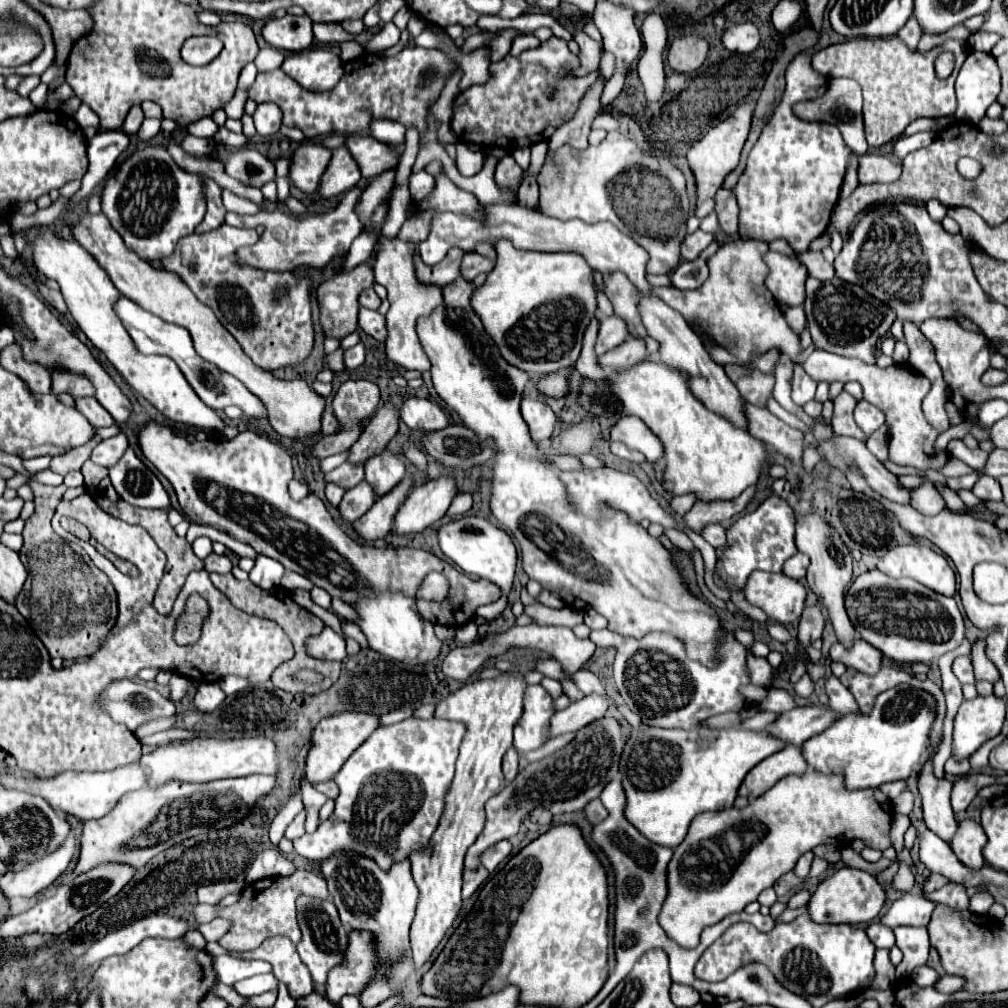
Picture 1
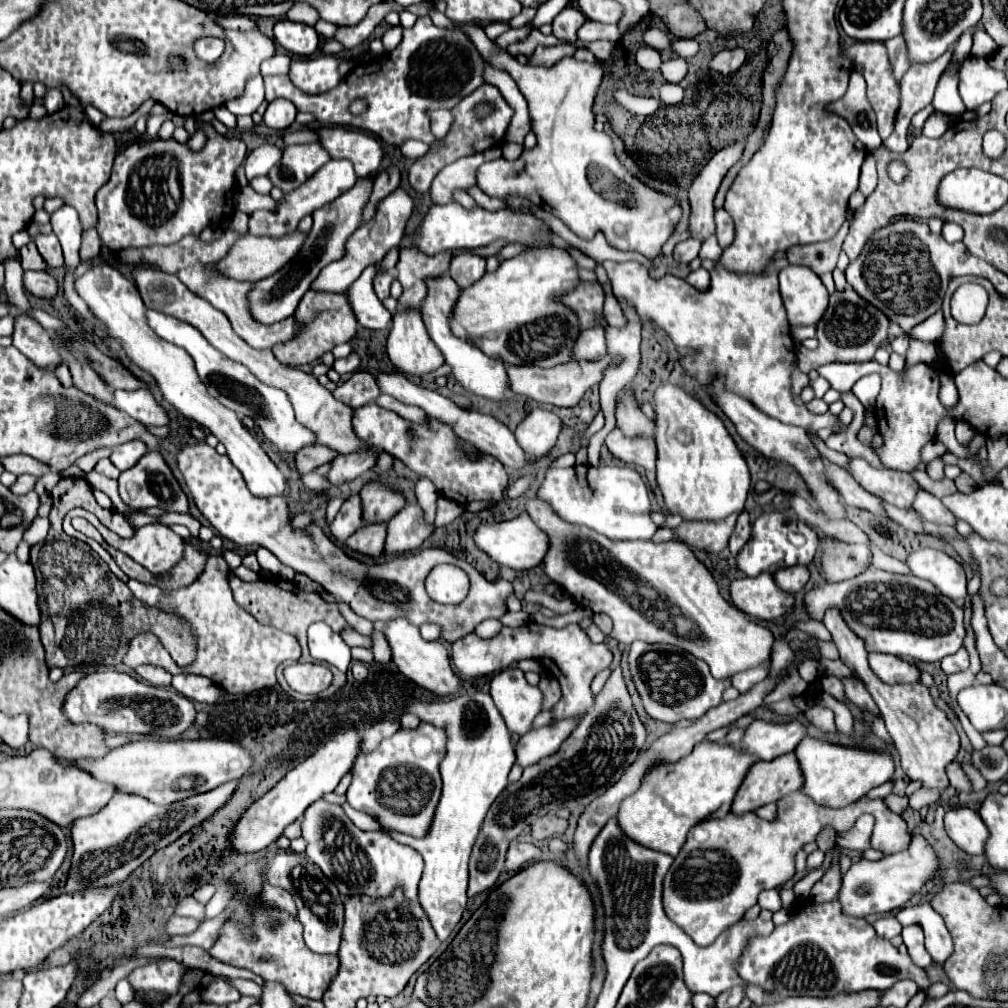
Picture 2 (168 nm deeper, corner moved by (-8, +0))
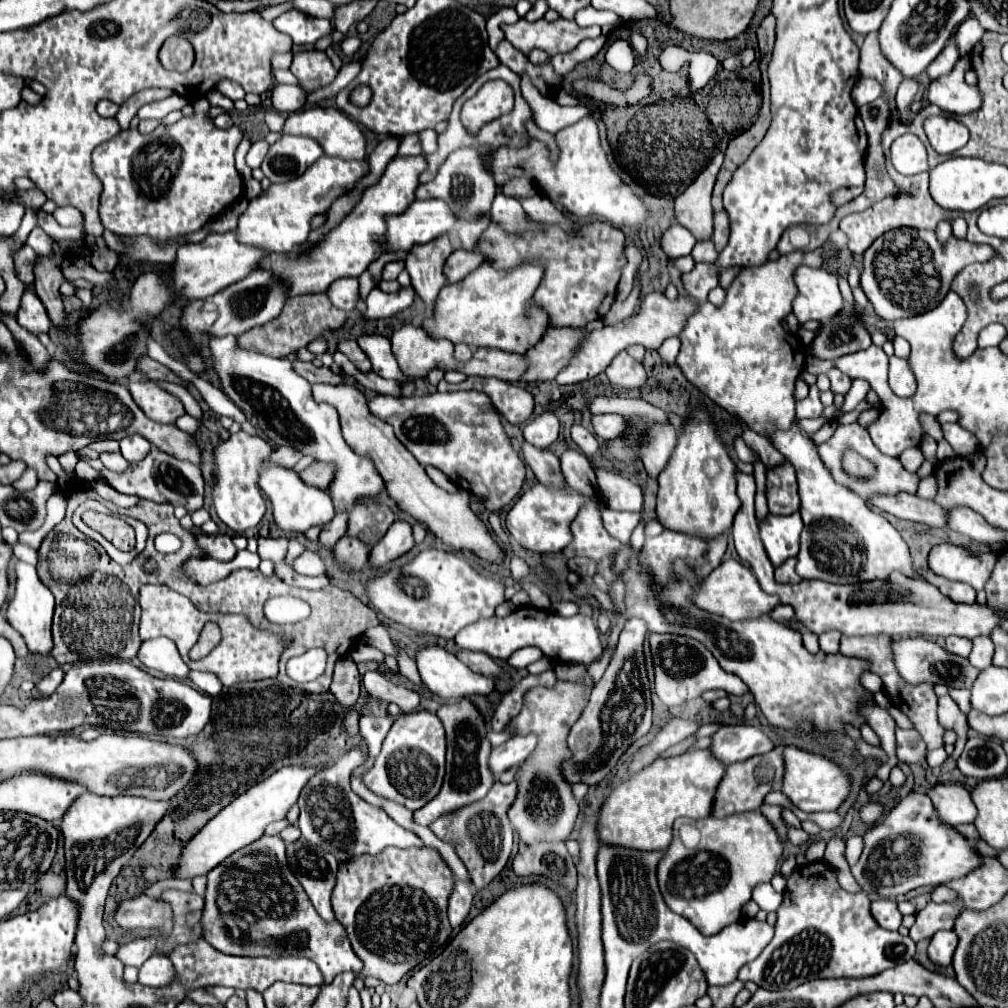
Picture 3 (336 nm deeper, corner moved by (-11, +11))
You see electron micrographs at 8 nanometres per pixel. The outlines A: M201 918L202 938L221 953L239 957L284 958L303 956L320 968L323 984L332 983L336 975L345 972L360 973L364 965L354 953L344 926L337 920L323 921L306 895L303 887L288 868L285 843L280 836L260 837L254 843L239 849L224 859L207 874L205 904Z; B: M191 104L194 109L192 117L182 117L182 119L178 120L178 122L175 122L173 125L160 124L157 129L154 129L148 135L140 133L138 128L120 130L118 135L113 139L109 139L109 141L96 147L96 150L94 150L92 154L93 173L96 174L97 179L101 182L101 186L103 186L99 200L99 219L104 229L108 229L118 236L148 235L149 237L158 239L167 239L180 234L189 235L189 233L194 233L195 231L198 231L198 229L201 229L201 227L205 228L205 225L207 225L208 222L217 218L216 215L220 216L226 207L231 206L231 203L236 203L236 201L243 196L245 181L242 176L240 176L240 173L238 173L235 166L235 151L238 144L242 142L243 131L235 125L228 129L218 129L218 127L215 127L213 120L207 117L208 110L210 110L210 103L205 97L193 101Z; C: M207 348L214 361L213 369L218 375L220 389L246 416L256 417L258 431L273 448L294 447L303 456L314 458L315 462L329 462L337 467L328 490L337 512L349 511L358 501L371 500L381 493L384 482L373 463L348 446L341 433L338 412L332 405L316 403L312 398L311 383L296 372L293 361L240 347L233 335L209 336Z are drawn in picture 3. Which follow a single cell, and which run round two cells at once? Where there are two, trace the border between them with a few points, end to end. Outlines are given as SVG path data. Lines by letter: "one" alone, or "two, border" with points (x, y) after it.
A: one
B: one
C: one

